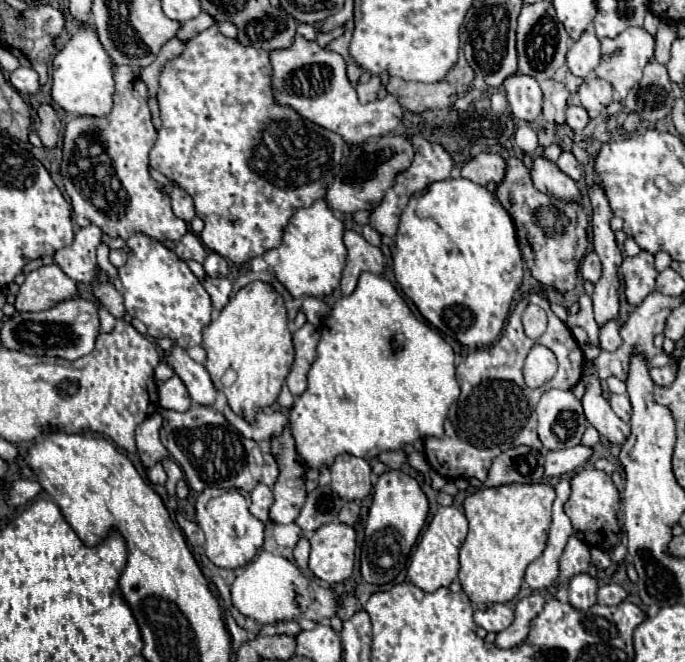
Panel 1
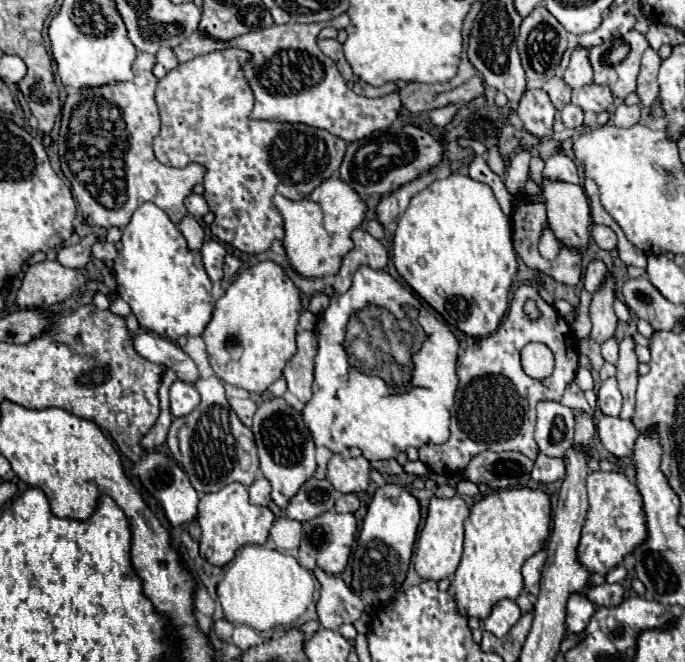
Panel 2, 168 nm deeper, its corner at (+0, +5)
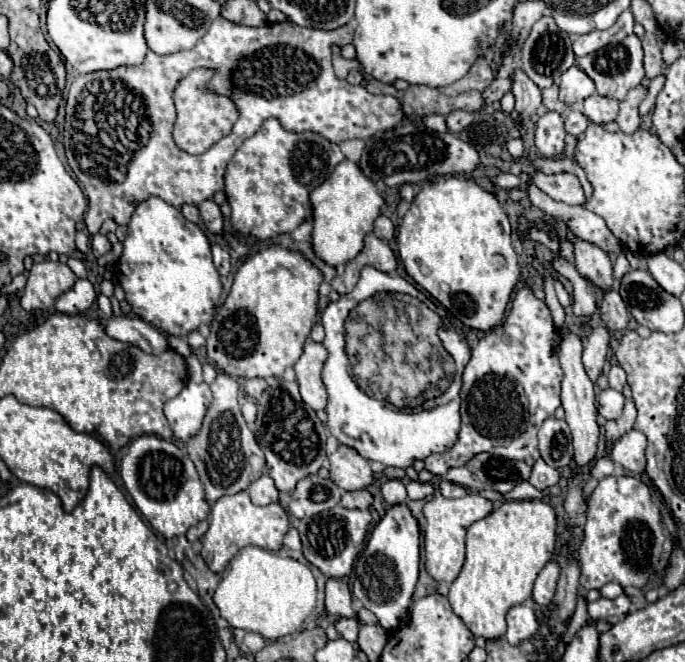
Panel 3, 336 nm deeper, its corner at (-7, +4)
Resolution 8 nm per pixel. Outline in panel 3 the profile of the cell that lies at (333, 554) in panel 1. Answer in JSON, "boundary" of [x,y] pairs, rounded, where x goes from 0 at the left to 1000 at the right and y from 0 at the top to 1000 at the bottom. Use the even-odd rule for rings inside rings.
{"boundary":[[[496,761],[476,773],[467,773],[464,779],[441,782],[435,801],[438,801],[441,834],[444,834],[447,846],[453,852],[464,855],[482,873],[508,870],[523,834],[531,828],[531,816],[534,816],[540,789],[543,789],[543,779],[537,770],[508,770]]]}

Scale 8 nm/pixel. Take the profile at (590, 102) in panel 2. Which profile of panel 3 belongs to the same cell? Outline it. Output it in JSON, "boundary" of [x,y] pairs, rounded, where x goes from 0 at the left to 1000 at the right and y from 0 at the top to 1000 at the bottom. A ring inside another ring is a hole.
{"boundary":[[[864,142],[853,151],[853,172],[870,184],[870,187],[885,187],[899,181],[902,175],[902,151],[888,148],[888,145],[876,145],[876,142]]]}

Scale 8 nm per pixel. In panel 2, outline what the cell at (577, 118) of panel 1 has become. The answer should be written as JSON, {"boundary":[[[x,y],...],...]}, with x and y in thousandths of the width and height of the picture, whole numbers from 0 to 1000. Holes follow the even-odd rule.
{"boundary":[[[825,159],[825,165],[819,168],[819,183],[828,195],[842,195],[851,189],[851,168],[842,159]]]}

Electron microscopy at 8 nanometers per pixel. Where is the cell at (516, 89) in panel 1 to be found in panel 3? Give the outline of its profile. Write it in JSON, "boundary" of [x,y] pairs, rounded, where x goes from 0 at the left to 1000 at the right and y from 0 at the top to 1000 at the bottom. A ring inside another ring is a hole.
{"boundary":[[[797,169],[782,181],[782,224],[794,236],[818,236],[823,230],[823,181],[815,169]]]}

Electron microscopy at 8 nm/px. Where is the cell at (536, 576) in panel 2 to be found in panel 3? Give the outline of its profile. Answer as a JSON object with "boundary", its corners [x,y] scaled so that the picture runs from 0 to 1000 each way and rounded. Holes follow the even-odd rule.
{"boundary":[[[803,846],[788,864],[785,864],[785,873],[780,879],[780,909],[788,912],[788,915],[800,915],[809,903],[809,894],[812,894],[812,879],[815,879],[815,870],[818,870],[818,855],[815,849]]]}

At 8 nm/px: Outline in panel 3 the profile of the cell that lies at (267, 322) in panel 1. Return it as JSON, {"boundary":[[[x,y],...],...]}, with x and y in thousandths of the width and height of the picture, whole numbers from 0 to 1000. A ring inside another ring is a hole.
{"boundary":[[[394,372],[356,393],[356,399],[342,414],[342,429],[330,456],[315,471],[307,492],[307,508],[301,514],[304,544],[339,571],[409,571],[415,559],[429,553],[444,532],[444,517],[464,474],[467,429],[470,414],[441,384],[415,378],[409,372]]]}

